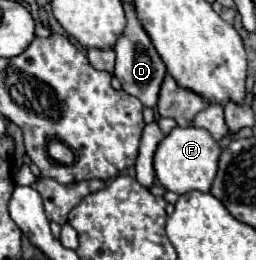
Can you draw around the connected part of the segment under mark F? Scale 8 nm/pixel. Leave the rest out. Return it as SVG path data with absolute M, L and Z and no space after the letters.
M176 126L160 144L154 156L154 170L156 170L156 178L158 182L176 194L186 194L192 190L198 192L208 192L216 170L218 170L218 158L220 158L220 144L210 136L208 130L196 128L196 126L188 126L188 128L180 128Z

